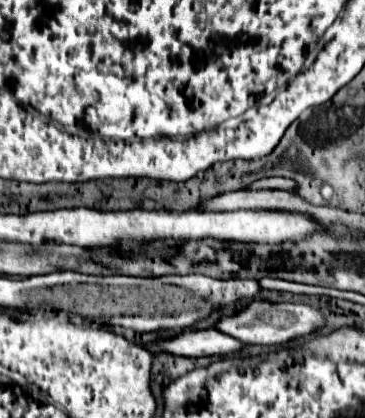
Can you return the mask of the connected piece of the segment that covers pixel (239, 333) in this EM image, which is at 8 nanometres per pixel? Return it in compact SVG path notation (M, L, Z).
M251 301L247 307L233 315L223 315L215 329L219 329L225 335L233 335L233 339L239 339L243 343L255 343L255 345L283 345L293 337L309 335L325 325L323 315L309 307L309 305L297 305L297 303L269 303L269 301Z

